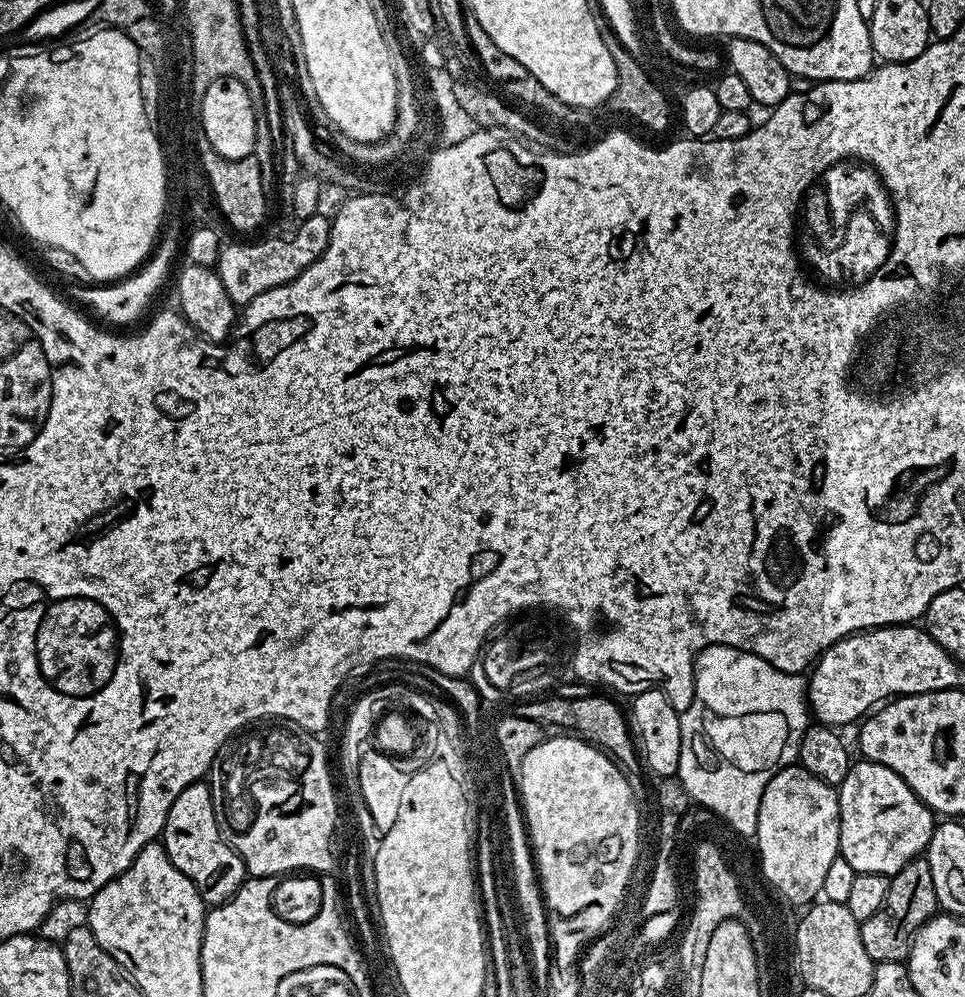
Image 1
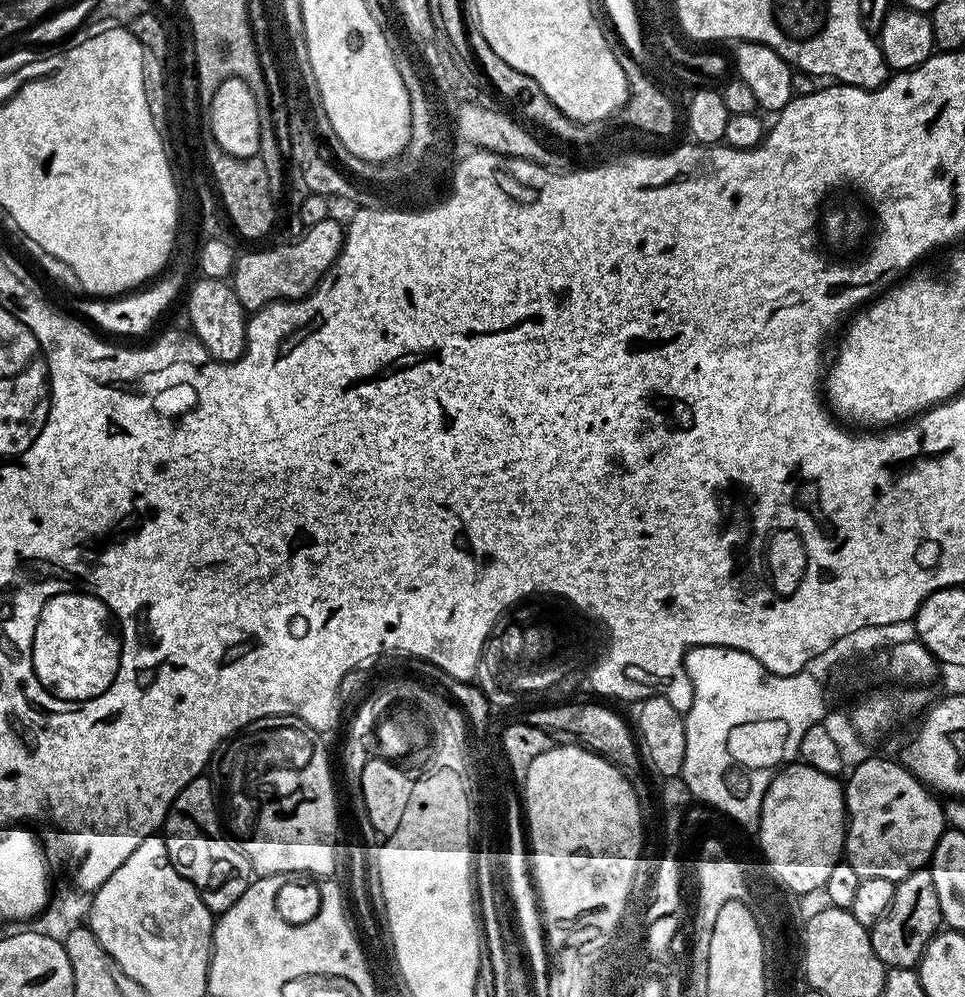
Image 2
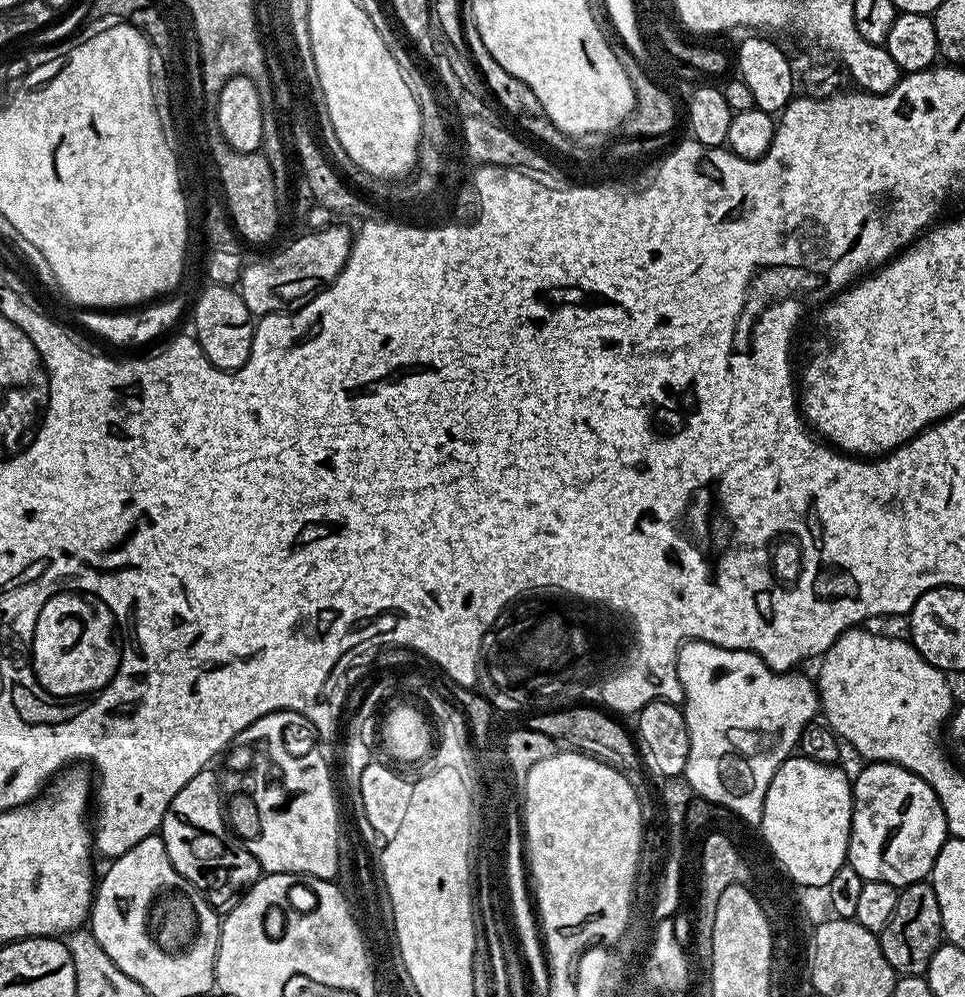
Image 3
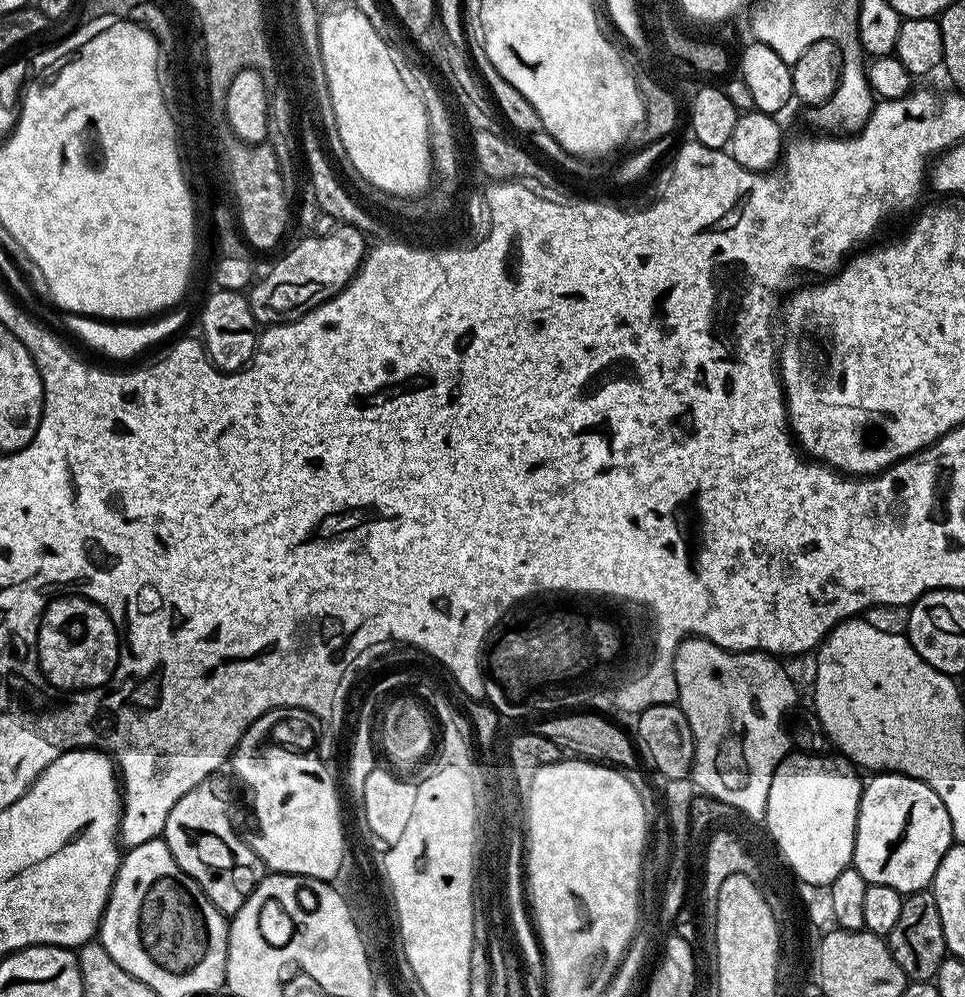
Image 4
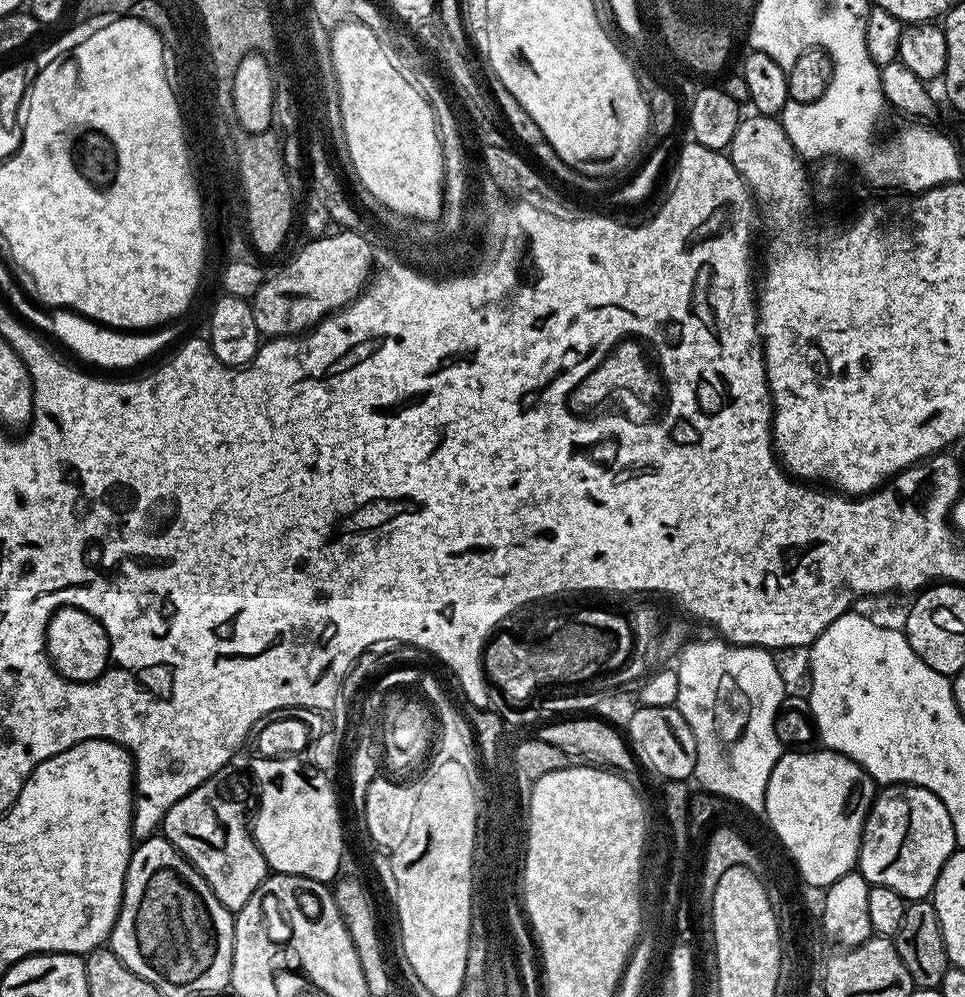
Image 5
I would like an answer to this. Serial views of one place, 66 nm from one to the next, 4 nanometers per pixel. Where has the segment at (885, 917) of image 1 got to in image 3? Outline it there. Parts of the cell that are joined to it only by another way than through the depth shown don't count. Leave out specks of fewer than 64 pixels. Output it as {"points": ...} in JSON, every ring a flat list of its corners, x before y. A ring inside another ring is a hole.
{"points":[[921,882,901,888,898,906,894,906,890,922,886,922,886,926,878,935,882,954,886,954,886,962,890,962,890,966,897,974,924,976,930,966,930,958,934,958,934,954,945,939,942,910,938,910,938,898,931,883]]}

